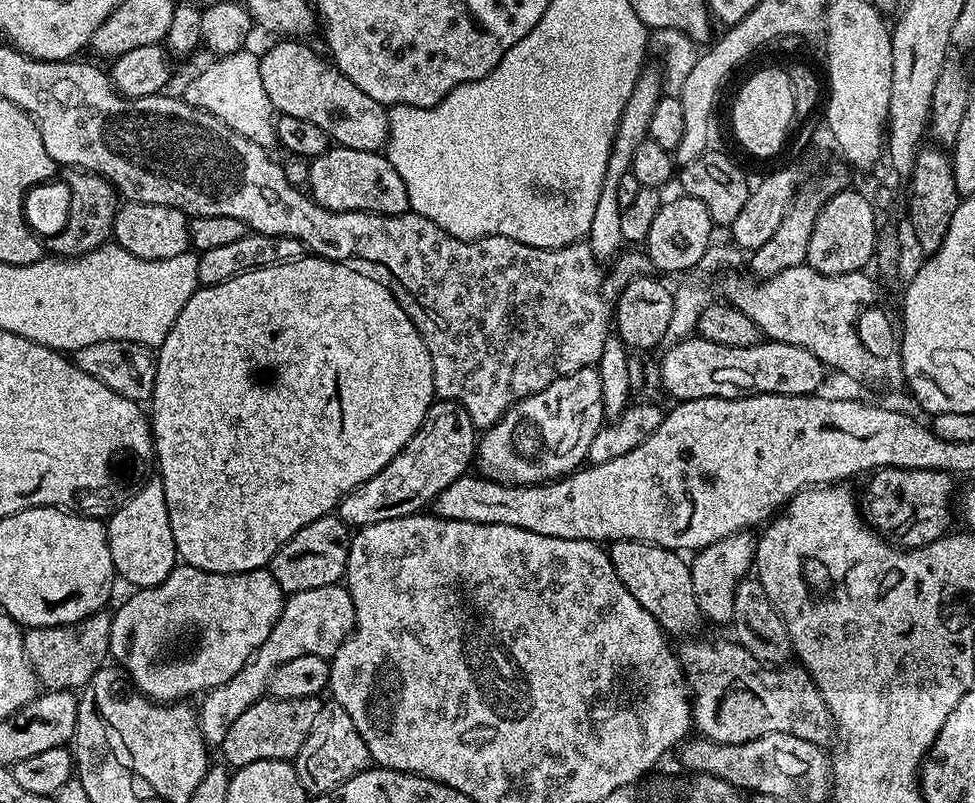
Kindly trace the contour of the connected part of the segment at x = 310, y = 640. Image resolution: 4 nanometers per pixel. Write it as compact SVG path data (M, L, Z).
M343 583L318 586L318 590L302 590L291 593L285 599L278 622L274 622L270 634L266 634L266 642L262 642L262 646L256 648L256 653L242 666L242 670L238 670L238 674L234 674L234 678L230 678L230 682L211 689L201 699L205 700L198 704L200 739L204 741L205 745L219 746L226 738L226 730L230 730L230 726L234 726L234 721L242 714L242 710L246 710L255 700L261 699L268 692L268 684L276 675L278 668L286 662L292 661L293 658L302 658L302 654L314 654L325 658L332 657L340 649L344 639L352 633L355 624L354 602Z

